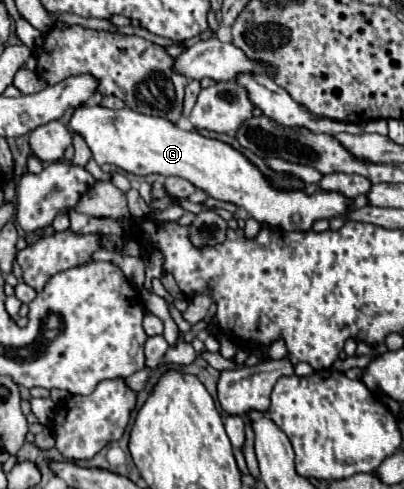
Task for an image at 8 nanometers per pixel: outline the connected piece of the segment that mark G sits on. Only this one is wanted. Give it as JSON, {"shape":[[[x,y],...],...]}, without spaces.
{"shape":[[[80,105],[72,113],[68,127],[88,143],[98,165],[110,163],[134,175],[156,173],[164,177],[184,177],[210,197],[244,207],[256,221],[270,227],[284,231],[308,231],[316,219],[332,219],[348,211],[350,199],[340,193],[316,191],[312,197],[308,197],[302,191],[280,193],[272,189],[264,175],[240,151],[222,141],[202,137],[198,131],[184,131],[162,117],[148,117],[128,107],[108,109],[102,105]]]}

